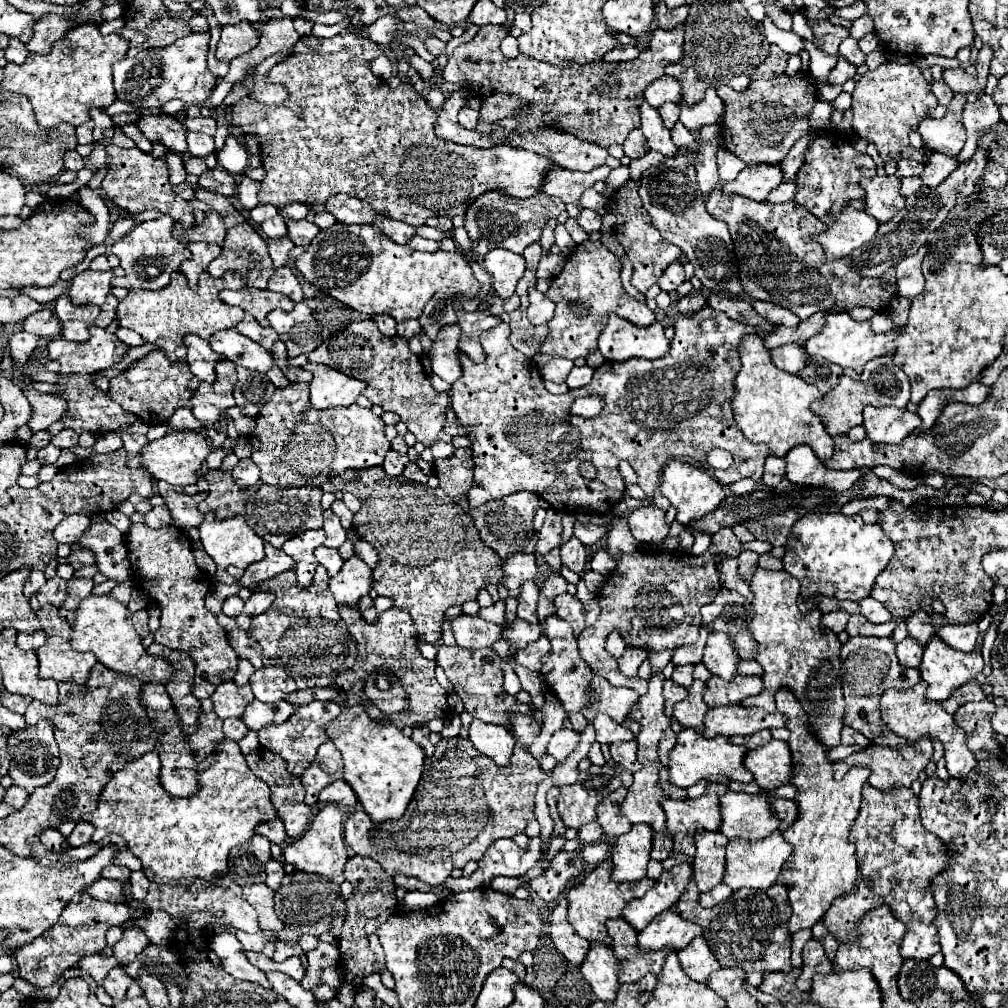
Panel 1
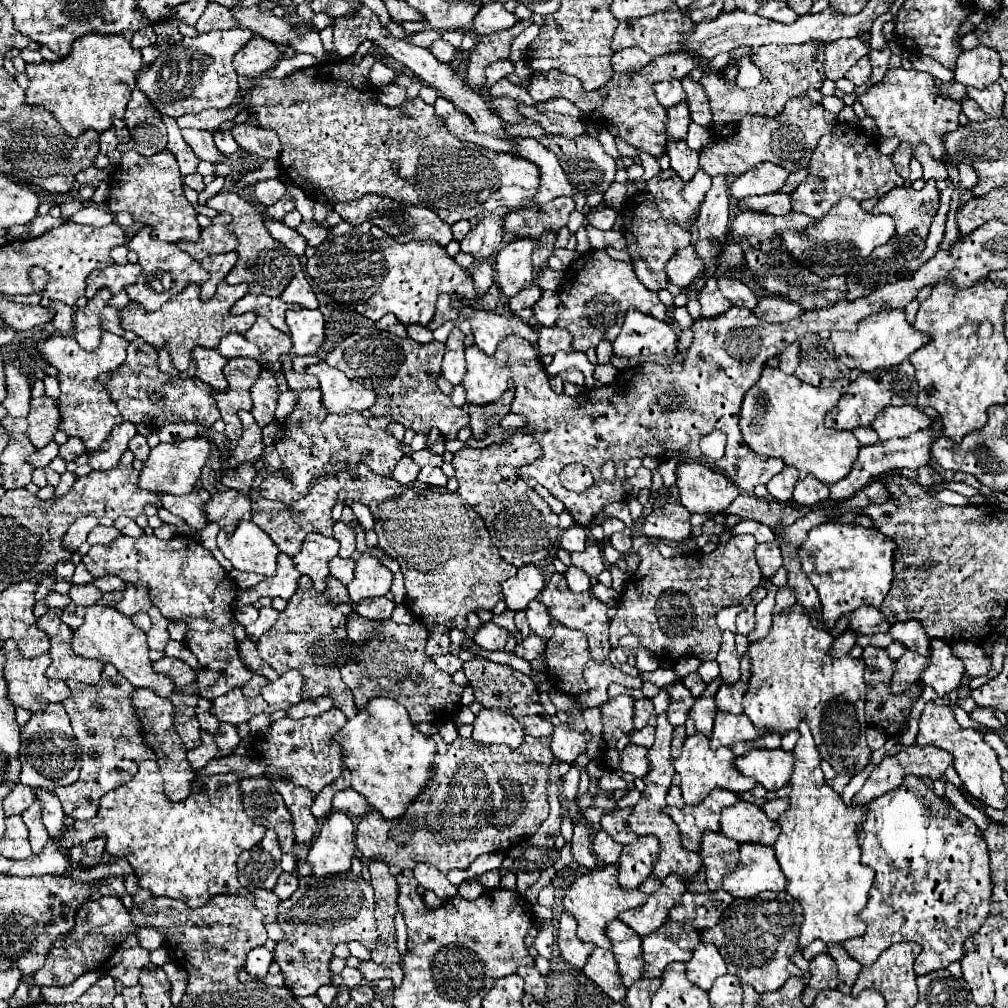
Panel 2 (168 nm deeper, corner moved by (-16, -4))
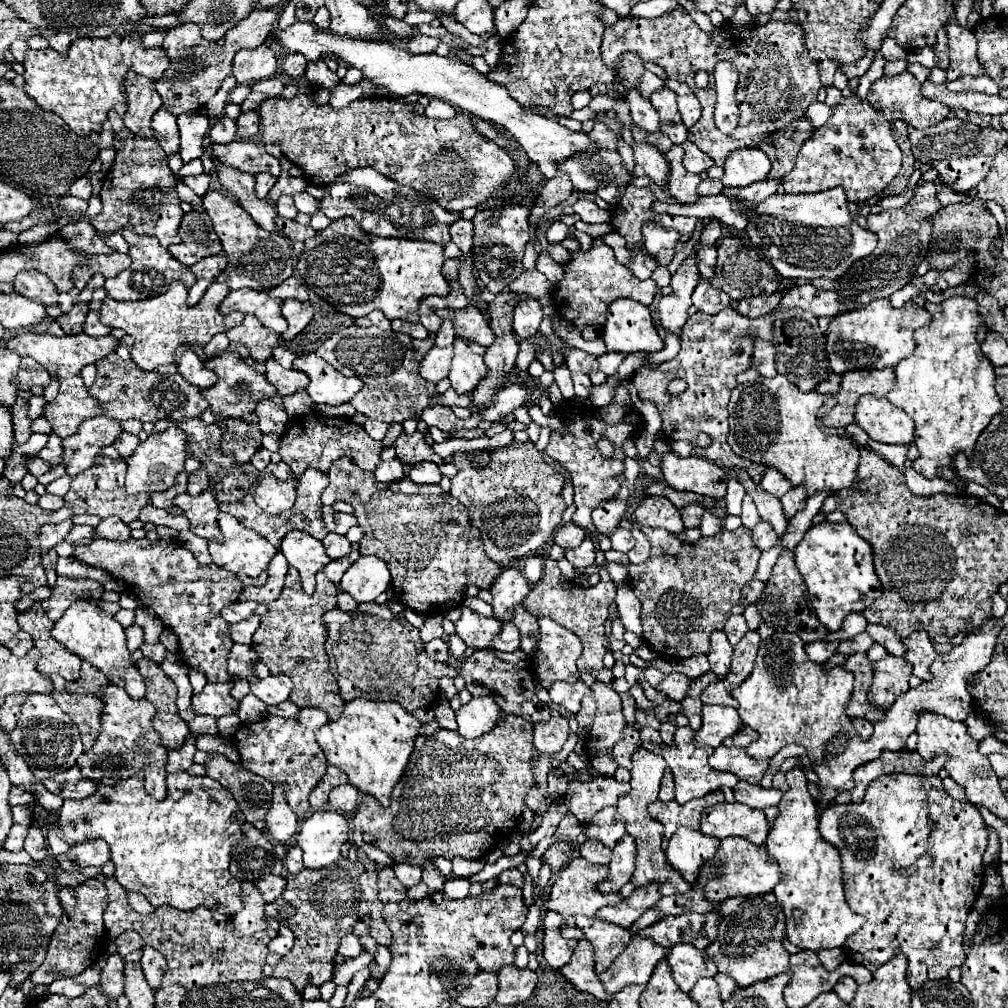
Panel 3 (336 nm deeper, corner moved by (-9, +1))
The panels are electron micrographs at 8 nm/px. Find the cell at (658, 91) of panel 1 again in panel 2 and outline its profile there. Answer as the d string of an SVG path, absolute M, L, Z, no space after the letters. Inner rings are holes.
M672 79L672 81L662 81L660 85L656 85L654 89L656 93L656 99L660 105L664 105L666 109L678 105L680 101L686 99L686 93L684 93L684 87L678 79Z

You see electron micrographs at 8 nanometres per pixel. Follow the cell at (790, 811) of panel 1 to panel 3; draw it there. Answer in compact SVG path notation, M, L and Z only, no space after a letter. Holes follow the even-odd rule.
M739 782L733 788L733 794L735 794L735 800L739 804L745 804L749 808L759 808L759 810L765 810L769 806L779 804L779 800L783 796L781 790L775 790L775 788L765 790L759 784L749 784L749 782Z

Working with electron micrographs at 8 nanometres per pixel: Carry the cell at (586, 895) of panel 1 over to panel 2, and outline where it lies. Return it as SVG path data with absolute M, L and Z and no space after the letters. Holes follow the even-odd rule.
M604 865L598 867L582 877L578 877L566 891L564 895L564 909L570 911L576 921L578 921L578 937L582 941L590 941L602 949L612 949L612 941L606 935L606 925L614 919L618 919L618 915L622 911L640 907L648 901L648 893L640 891L640 889L620 889L618 885L618 865Z

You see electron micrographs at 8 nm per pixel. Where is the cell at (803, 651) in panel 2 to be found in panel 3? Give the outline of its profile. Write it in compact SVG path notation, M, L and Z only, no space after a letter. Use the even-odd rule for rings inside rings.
M991 616L979 628L969 632L963 644L955 646L947 654L939 654L929 666L933 678L899 696L887 710L884 720L874 726L868 740L861 740L857 732L853 732L851 718L845 714L845 706L853 692L853 674L845 672L841 666L825 674L821 666L813 664L809 656L805 656L805 644L797 634L775 632L771 638L761 642L751 676L733 690L733 698L739 702L739 718L745 726L759 732L759 738L749 744L745 752L753 760L767 760L787 744L803 744L807 756L811 758L813 772L819 778L819 794L815 796L815 802L819 808L827 808L839 792L853 788L853 768L877 758L885 748L905 748L909 734L915 732L917 714L937 712L949 716L951 720L965 722L965 718L973 712L967 680L989 664L1001 628L1003 622Z

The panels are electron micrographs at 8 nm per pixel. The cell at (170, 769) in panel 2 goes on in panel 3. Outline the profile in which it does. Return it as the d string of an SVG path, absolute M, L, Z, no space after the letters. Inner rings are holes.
M107 684L103 688L103 712L101 712L101 732L93 744L91 750L85 750L77 758L77 766L81 774L93 782L99 784L117 784L113 780L125 780L131 778L135 772L143 770L145 774L145 790L157 798L163 800L167 794L165 788L165 764L167 764L167 748L161 744L151 718L153 718L153 704L149 704L145 698L131 700L129 694L113 684Z

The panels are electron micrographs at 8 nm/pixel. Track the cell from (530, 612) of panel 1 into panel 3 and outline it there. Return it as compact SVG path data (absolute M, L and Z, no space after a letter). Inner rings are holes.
M521 606L515 608L515 618L513 624L517 626L519 634L521 634L521 644L519 648L527 654L533 654L533 646L537 646L537 632L539 632L539 624L537 618L531 616L529 612L525 612Z

